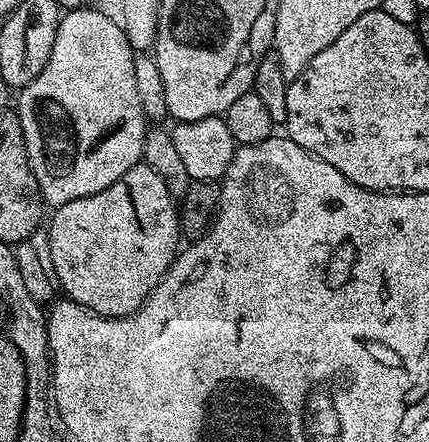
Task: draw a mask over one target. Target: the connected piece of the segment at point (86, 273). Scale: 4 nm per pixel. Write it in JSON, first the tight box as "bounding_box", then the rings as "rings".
{"bounding_box":[46,165,182,319],"rings":[[[145,165],[134,166],[122,173],[122,177],[118,177],[110,189],[70,201],[55,208],[51,215],[46,230],[50,241],[52,275],[59,290],[61,287],[63,294],[73,299],[79,307],[85,307],[87,311],[106,319],[125,319],[144,306],[152,290],[171,269],[182,247],[177,200],[173,199],[170,189],[166,189],[166,181],[162,181],[154,169]]]}

